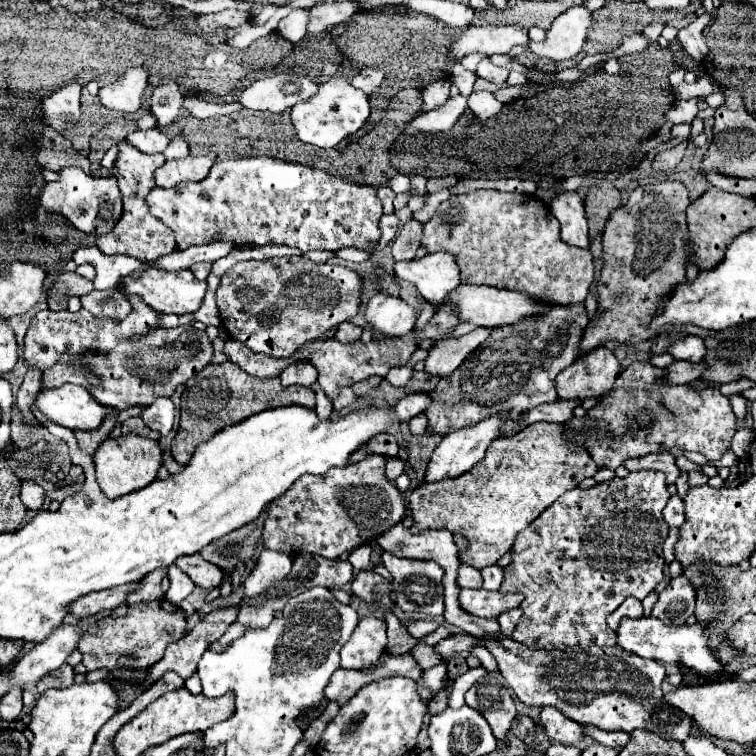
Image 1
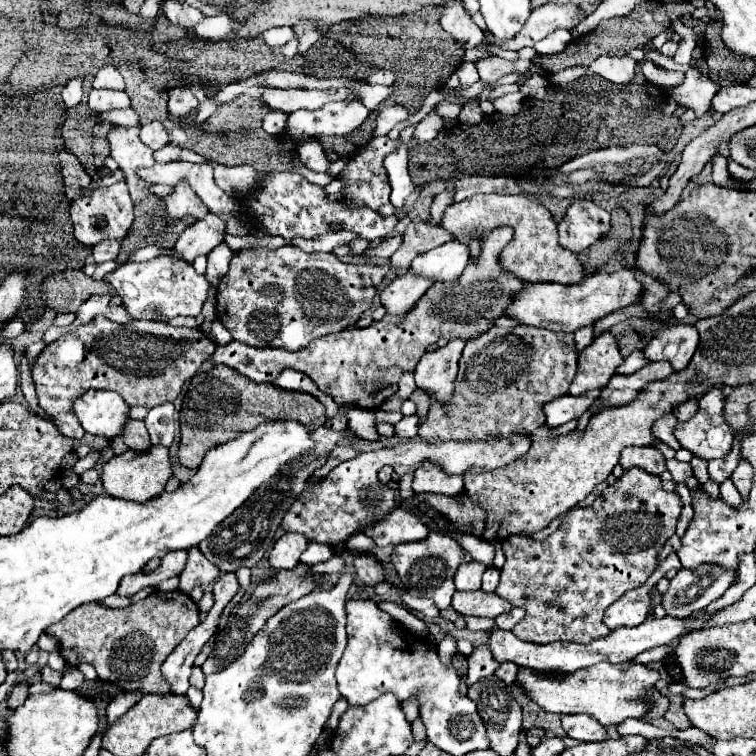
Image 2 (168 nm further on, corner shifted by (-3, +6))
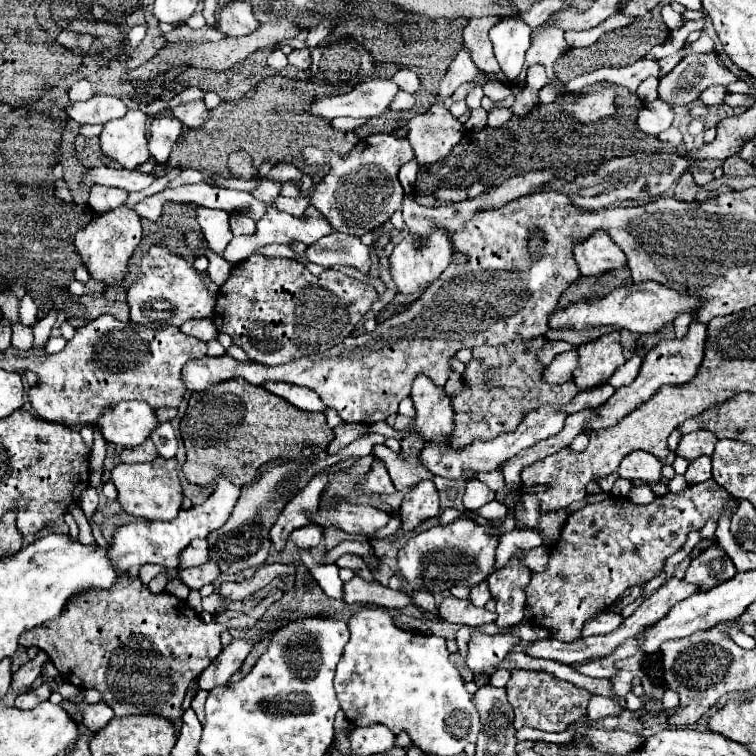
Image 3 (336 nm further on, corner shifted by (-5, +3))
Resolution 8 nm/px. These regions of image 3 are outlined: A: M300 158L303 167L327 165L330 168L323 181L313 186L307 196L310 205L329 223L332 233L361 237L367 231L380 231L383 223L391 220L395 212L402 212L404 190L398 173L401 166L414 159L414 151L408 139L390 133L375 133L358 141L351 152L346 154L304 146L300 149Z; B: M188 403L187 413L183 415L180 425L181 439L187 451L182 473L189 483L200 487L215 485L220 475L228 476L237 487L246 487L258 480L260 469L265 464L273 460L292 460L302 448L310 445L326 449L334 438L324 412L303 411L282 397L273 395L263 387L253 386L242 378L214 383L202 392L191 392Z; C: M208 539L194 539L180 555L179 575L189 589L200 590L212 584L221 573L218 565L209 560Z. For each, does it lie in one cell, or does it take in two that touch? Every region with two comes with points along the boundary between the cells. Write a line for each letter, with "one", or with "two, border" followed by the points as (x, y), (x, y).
A: one
B: one
C: two, border (209, 560), (202, 564), (188, 566), (179, 570)

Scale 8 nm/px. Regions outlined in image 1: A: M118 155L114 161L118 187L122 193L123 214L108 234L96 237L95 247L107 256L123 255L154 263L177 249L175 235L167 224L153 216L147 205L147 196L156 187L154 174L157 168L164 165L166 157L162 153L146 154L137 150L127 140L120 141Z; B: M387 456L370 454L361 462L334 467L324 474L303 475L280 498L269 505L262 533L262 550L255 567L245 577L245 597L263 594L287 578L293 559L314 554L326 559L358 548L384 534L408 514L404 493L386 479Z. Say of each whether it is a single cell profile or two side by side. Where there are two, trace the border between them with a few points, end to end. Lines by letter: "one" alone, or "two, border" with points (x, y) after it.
A: one
B: two, border (263, 548), (283, 551), (293, 558)

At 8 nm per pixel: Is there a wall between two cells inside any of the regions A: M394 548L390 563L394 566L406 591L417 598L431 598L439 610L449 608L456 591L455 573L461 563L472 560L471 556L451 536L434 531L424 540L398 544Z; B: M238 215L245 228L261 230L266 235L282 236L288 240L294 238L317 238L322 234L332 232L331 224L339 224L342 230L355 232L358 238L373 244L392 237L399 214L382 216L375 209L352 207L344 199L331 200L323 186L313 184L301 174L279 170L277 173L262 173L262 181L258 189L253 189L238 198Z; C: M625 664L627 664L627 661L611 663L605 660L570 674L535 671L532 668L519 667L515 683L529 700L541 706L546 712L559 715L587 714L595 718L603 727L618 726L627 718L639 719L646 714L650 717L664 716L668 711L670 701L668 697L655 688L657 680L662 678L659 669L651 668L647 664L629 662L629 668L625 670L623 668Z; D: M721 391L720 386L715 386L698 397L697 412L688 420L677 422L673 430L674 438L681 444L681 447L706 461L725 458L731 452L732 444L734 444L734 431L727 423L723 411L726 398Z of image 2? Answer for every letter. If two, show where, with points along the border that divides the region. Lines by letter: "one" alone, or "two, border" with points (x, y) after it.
A: one
B: one
C: one
D: one

